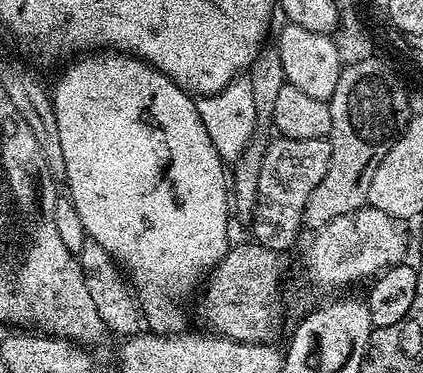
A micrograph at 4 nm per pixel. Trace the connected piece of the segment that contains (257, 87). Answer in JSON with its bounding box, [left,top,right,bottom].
[231,45,286,224]

